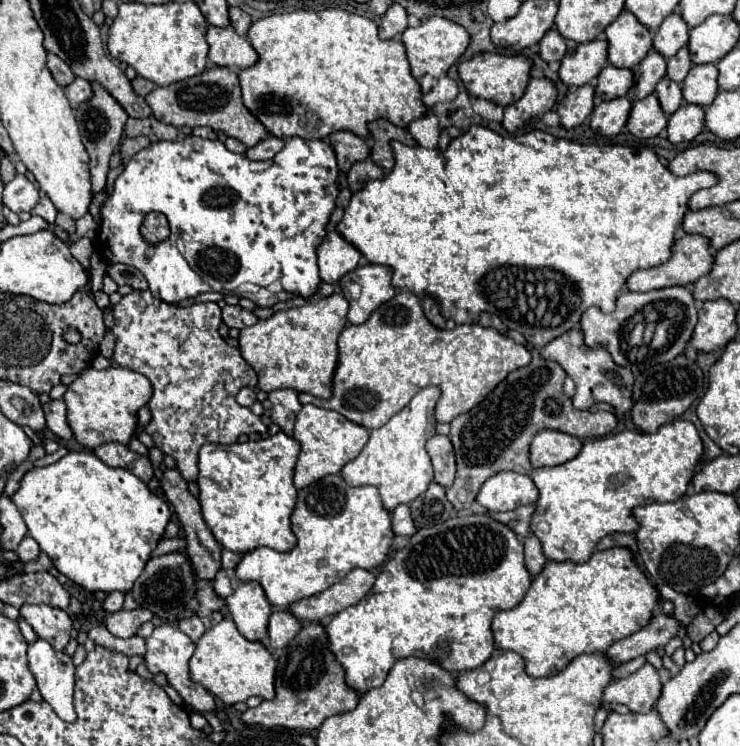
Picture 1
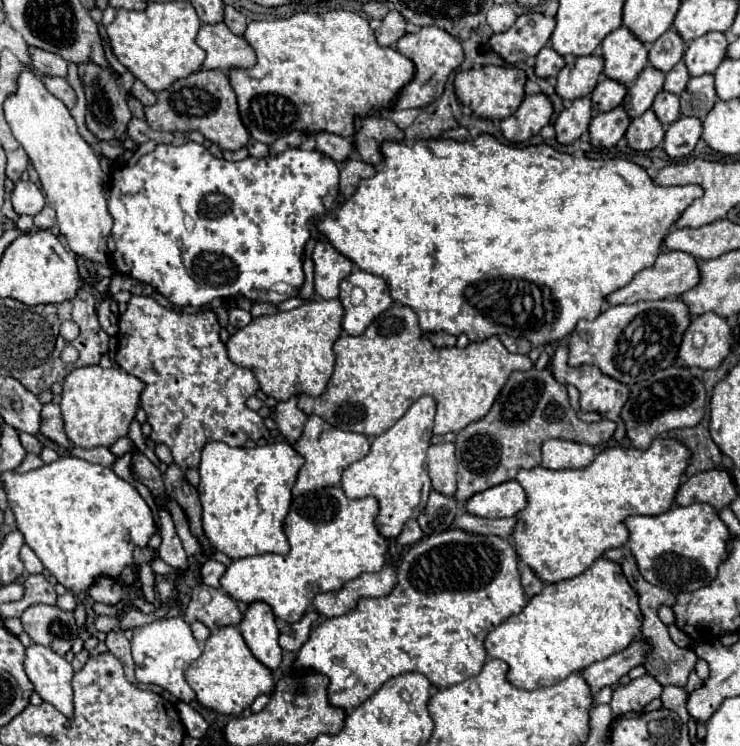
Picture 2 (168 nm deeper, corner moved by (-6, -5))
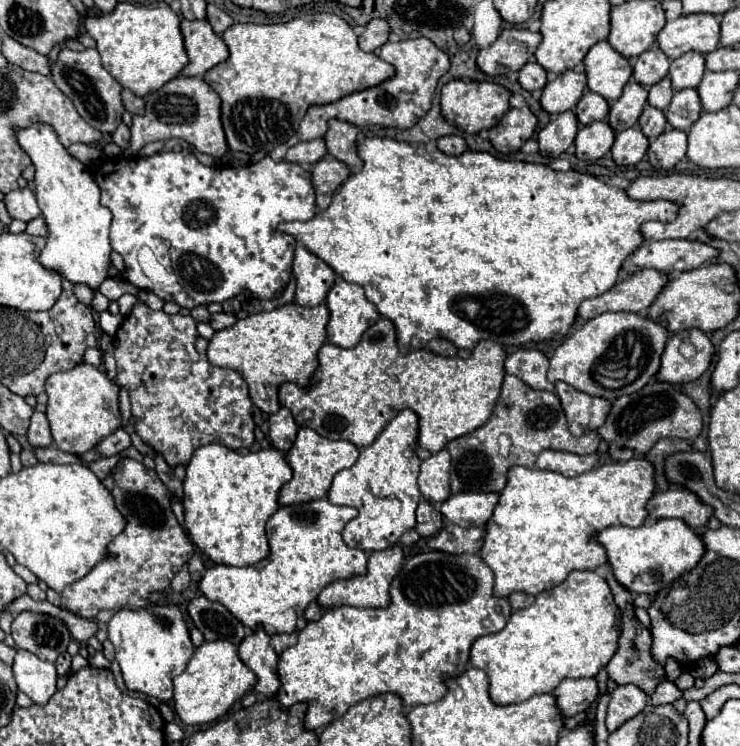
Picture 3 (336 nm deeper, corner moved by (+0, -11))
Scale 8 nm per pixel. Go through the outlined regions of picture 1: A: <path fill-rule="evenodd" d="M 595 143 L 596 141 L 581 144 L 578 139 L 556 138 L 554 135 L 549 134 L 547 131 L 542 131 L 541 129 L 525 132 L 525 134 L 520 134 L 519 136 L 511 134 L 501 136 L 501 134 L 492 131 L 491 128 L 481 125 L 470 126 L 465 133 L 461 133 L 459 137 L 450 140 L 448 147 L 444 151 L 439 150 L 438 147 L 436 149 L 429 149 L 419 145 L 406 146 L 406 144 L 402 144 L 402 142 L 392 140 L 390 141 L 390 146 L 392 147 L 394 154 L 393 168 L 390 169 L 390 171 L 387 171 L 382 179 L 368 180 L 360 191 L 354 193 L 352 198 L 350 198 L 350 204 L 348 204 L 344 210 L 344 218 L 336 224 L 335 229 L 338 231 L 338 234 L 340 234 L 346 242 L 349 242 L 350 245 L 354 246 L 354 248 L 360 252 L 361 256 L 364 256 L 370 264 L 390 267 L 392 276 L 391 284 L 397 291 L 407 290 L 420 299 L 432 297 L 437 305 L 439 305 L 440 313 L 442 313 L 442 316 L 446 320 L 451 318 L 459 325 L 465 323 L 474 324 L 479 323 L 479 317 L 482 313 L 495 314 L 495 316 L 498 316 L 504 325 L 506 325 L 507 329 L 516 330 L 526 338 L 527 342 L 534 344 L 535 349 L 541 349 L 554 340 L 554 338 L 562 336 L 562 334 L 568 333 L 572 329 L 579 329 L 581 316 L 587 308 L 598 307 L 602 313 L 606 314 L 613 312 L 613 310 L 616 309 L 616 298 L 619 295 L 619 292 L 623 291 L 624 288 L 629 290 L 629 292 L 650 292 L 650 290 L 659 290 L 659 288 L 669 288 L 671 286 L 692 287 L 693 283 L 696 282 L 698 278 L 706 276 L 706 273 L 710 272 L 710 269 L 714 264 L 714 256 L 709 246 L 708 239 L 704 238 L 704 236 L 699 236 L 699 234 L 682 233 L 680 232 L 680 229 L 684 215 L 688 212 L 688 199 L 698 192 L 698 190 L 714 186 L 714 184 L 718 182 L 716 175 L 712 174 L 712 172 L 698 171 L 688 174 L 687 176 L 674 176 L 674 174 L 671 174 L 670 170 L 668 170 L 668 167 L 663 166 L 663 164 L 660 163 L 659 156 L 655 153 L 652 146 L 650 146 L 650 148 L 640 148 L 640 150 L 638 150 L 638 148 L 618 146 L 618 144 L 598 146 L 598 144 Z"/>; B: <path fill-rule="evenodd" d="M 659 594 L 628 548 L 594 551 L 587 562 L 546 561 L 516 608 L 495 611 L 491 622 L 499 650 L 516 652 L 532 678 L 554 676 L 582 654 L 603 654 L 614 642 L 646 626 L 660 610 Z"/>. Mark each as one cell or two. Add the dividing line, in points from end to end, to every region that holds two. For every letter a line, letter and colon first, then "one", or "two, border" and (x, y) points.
A: two, border (679, 232), (674, 237), (669, 257), (658, 265), (636, 269), (625, 280), (624, 287)
B: one

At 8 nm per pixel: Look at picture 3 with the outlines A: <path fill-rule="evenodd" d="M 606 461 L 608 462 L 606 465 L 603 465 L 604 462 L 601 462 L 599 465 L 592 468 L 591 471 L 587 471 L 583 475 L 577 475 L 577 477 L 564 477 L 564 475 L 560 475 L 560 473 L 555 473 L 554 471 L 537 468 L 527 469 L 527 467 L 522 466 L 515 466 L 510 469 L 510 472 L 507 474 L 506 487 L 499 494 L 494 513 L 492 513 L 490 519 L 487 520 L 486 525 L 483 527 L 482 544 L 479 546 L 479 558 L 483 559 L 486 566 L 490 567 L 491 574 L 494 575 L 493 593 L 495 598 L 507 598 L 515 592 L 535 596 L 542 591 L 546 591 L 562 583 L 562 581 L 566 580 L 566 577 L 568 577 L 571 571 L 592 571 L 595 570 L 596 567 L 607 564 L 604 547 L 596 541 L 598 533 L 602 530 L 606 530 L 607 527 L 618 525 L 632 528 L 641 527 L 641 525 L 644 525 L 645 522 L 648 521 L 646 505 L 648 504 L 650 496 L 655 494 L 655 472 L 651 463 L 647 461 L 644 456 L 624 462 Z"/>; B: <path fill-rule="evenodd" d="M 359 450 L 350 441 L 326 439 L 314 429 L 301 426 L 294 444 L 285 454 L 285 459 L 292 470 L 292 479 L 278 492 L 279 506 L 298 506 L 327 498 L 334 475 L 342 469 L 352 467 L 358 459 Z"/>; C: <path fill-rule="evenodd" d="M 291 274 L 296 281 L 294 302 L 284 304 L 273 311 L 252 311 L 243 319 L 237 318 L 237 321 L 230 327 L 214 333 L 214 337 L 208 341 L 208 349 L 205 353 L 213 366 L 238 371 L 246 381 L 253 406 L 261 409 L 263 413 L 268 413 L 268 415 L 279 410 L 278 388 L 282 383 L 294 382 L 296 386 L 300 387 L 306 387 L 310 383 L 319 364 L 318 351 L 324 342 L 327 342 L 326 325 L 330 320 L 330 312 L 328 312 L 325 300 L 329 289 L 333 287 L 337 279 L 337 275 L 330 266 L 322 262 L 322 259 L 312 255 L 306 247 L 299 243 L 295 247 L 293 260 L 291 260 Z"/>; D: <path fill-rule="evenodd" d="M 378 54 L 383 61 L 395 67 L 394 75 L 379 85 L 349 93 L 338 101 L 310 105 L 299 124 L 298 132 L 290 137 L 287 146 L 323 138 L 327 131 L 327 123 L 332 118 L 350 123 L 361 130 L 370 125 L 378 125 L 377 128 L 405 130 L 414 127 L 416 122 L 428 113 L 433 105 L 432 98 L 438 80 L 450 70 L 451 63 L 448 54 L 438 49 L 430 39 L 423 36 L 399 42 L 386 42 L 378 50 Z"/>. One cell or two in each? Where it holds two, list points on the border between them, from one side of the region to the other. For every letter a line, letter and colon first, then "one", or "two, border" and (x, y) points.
A: one
B: one
C: two, border (294, 302), (302, 306), (315, 306), (322, 301), (324, 302)
D: one

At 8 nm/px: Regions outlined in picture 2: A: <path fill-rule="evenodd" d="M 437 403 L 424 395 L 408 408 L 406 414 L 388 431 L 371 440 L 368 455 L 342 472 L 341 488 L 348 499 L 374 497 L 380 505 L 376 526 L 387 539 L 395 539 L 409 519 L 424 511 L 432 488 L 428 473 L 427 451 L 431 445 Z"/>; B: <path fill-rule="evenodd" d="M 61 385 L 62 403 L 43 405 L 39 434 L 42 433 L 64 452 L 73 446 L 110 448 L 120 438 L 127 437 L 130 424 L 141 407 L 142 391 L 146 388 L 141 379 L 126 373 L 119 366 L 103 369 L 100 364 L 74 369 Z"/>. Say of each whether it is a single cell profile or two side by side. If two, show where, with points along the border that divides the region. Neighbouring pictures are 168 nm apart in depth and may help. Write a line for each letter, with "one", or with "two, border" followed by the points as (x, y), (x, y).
A: one
B: two, border (59, 405), (65, 435), (73, 445)

